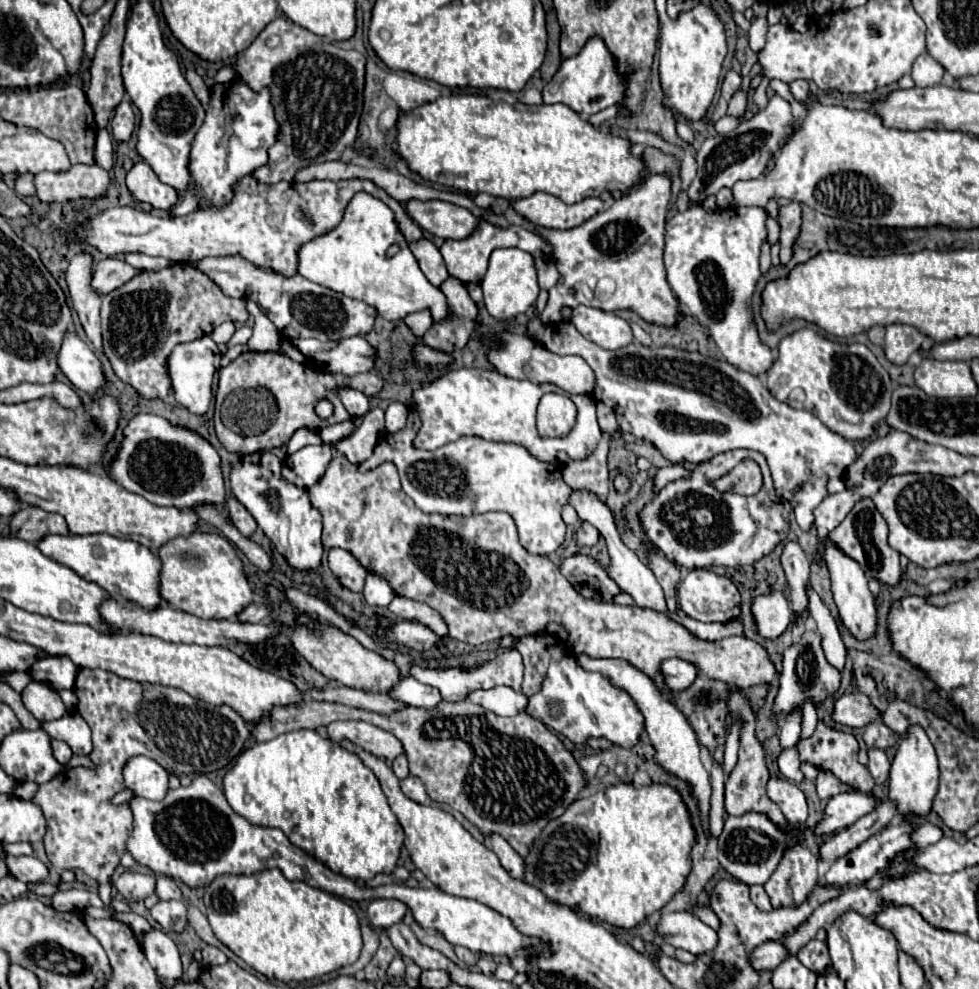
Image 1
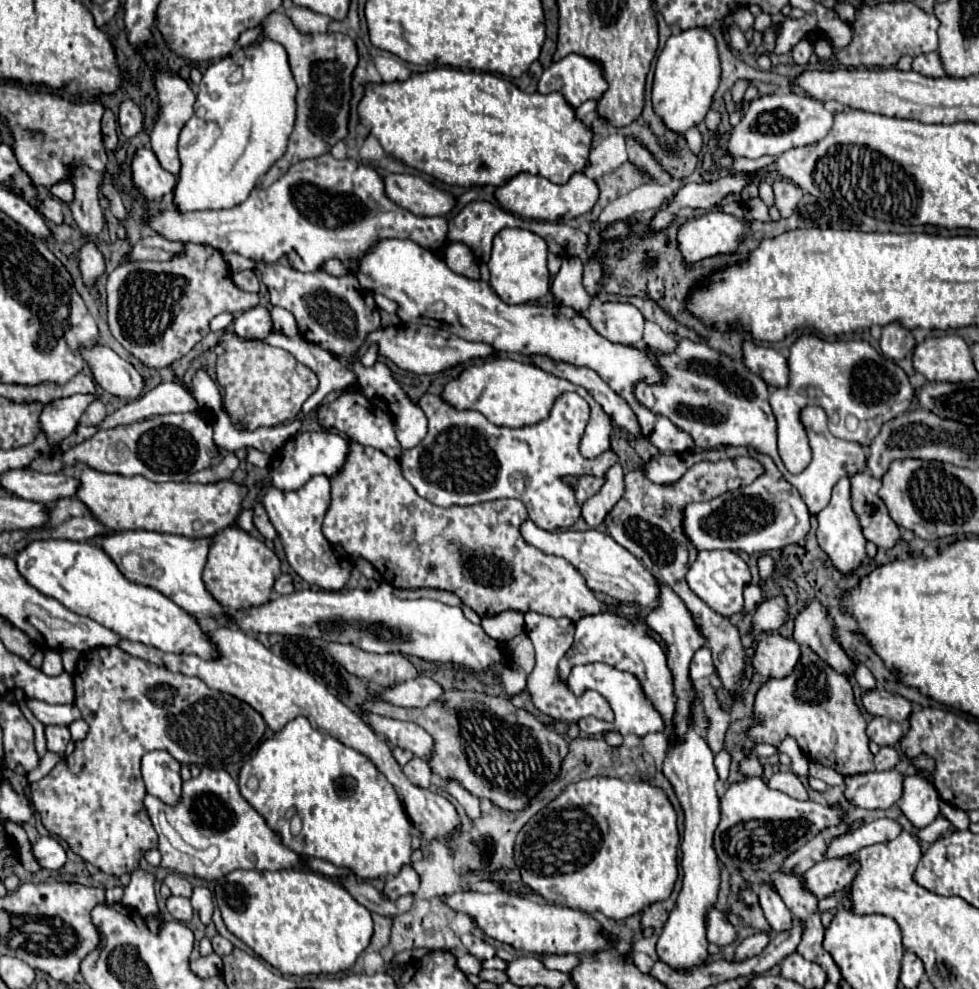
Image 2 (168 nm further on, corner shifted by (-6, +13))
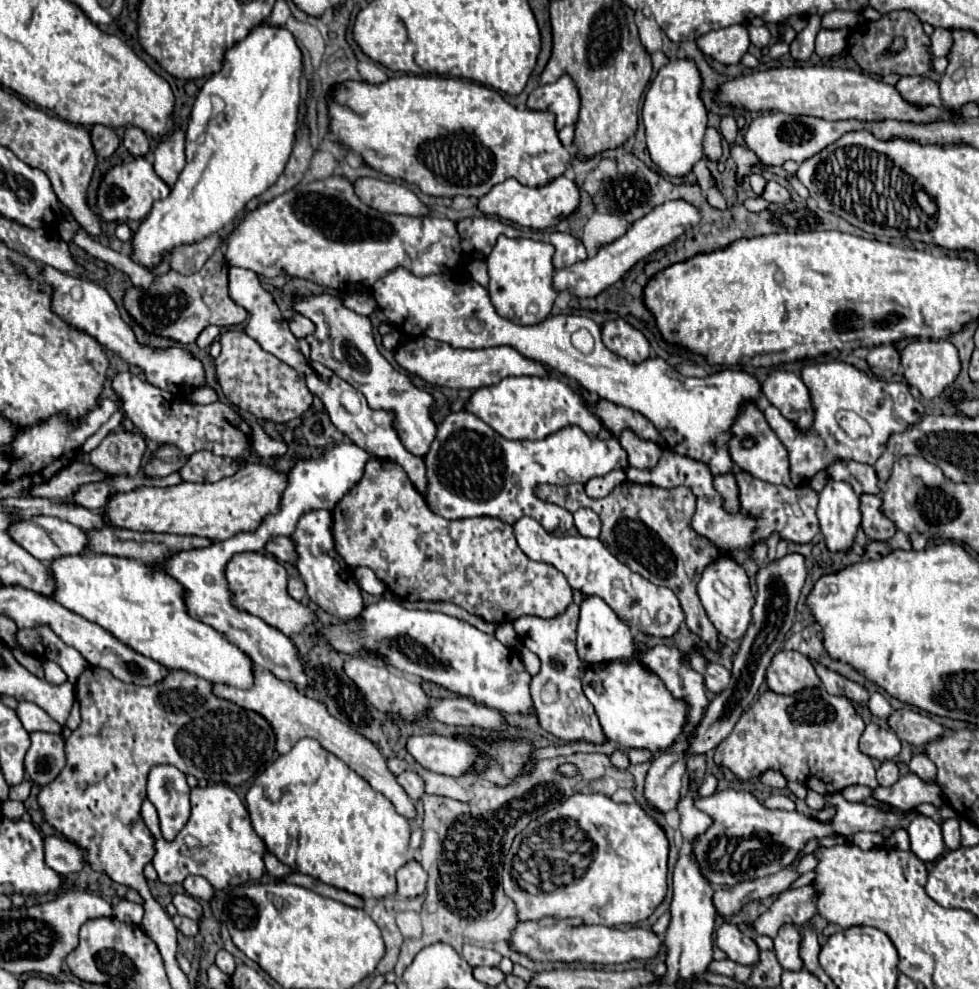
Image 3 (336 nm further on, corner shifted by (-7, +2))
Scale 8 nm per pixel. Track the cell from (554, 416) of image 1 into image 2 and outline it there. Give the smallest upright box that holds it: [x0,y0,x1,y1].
[399,392,617,532]

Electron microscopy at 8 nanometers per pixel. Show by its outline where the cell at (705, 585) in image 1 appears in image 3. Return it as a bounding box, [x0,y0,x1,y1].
[698,557,754,641]

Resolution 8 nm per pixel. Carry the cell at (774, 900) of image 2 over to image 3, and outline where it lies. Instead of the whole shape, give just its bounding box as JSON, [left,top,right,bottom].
[774,925,804,971]

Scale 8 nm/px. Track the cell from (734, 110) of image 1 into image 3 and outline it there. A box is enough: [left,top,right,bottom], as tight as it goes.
[730,143,759,182]

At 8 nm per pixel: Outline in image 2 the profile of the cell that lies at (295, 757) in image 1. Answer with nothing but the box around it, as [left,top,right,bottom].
[239,716,411,880]

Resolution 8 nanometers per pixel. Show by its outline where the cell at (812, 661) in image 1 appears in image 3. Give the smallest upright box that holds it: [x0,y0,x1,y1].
[714,687,876,793]

